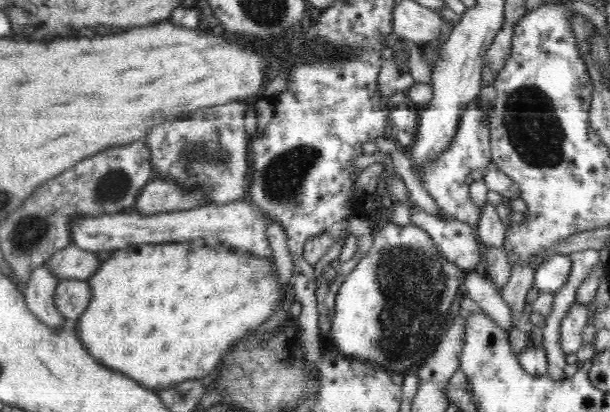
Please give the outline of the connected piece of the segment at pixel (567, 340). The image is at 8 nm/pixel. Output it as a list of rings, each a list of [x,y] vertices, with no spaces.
[[[572,303],[570,310],[560,323],[559,345],[564,354],[574,354],[583,345],[582,335],[589,320],[588,306],[580,303]]]

